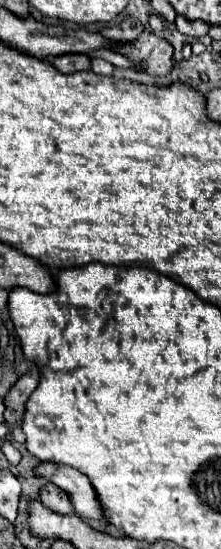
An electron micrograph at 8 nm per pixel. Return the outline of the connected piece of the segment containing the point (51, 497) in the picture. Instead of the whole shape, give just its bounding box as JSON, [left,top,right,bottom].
[39,483,73,515]

